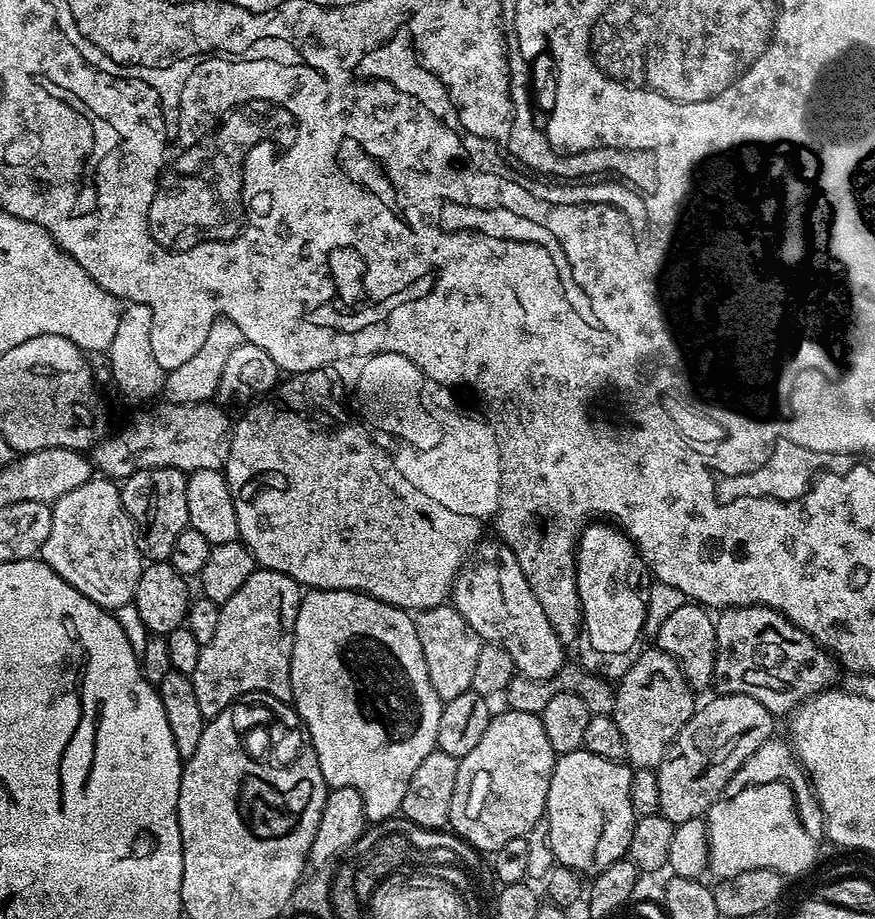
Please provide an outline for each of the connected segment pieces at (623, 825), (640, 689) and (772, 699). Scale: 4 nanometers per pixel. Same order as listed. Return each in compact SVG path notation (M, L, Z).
M583 750L565 752L557 759L550 778L544 814L550 826L550 850L554 850L554 858L559 867L595 878L599 872L606 870L606 866L627 857L630 834L634 834L637 818L631 802L632 774L633 769L627 763L598 758L598 754Z
M649 646L625 672L620 684L616 686L615 710L613 720L621 730L626 741L626 760L629 765L636 768L655 770L659 768L666 750L676 740L676 736L686 726L686 722L692 717L692 713L698 707L698 700L692 697L693 685L684 676L680 668L680 662L662 649Z
M751 604L741 608L725 608L715 617L716 626L716 675L714 684L721 693L746 694L773 714L791 713L811 696L831 689L836 680L837 661L832 653L826 651L781 612L761 604Z

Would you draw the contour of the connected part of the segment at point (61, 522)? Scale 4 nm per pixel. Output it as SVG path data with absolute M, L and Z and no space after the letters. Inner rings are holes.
M111 478L87 480L78 490L62 494L51 510L50 536L39 550L39 559L90 602L109 610L127 604L129 607L135 601L138 578L146 561L138 550L136 527L122 506L120 484Z

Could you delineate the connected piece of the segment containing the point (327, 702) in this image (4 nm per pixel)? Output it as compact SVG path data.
M314 588L305 591L300 598L300 609L294 626L294 650L290 662L290 678L292 679L291 703L300 715L300 720L308 731L308 737L318 758L318 766L322 770L322 778L328 783L329 789L353 788L362 794L364 818L369 825L383 820L391 820L402 806L402 798L406 798L406 786L410 786L410 778L414 778L414 770L418 770L422 758L436 748L438 738L438 718L442 702L430 684L430 674L426 670L426 658L422 654L422 642L418 642L418 630L415 619L405 609L395 608L381 600L368 596L365 592L350 590L322 590Z

